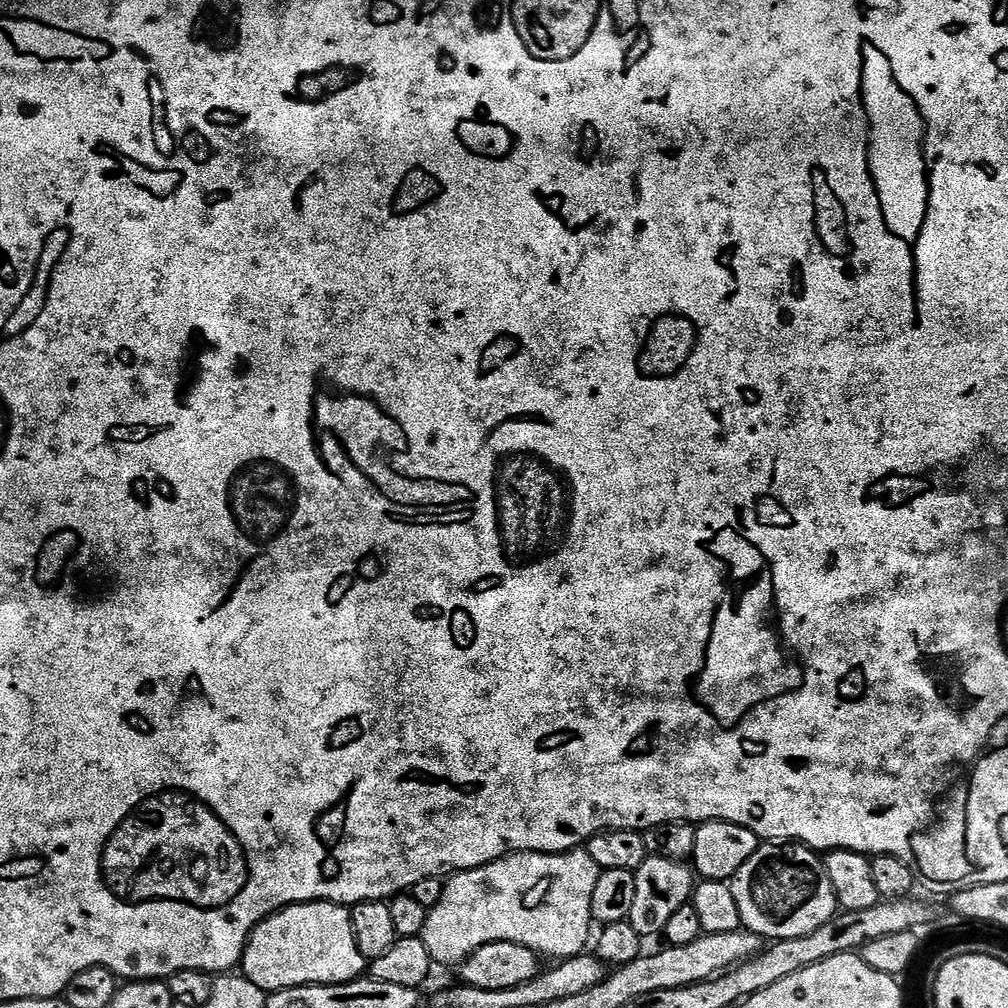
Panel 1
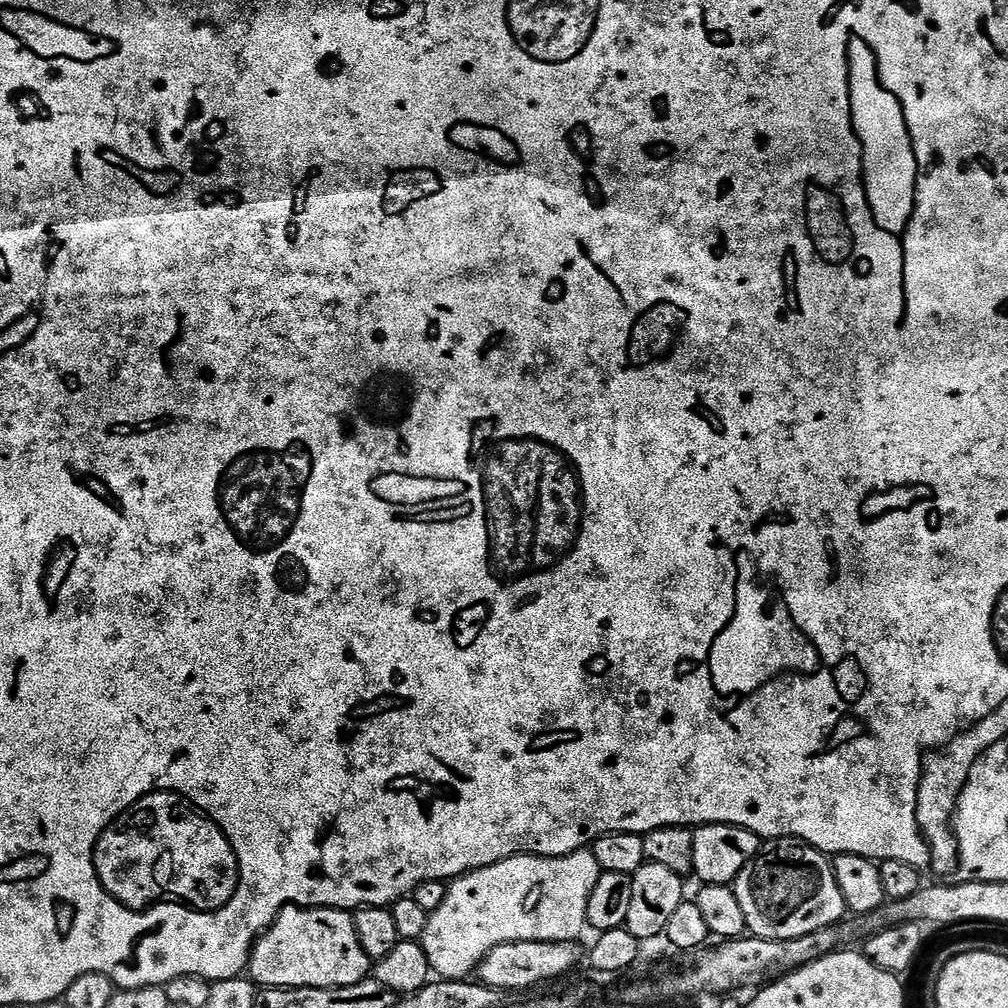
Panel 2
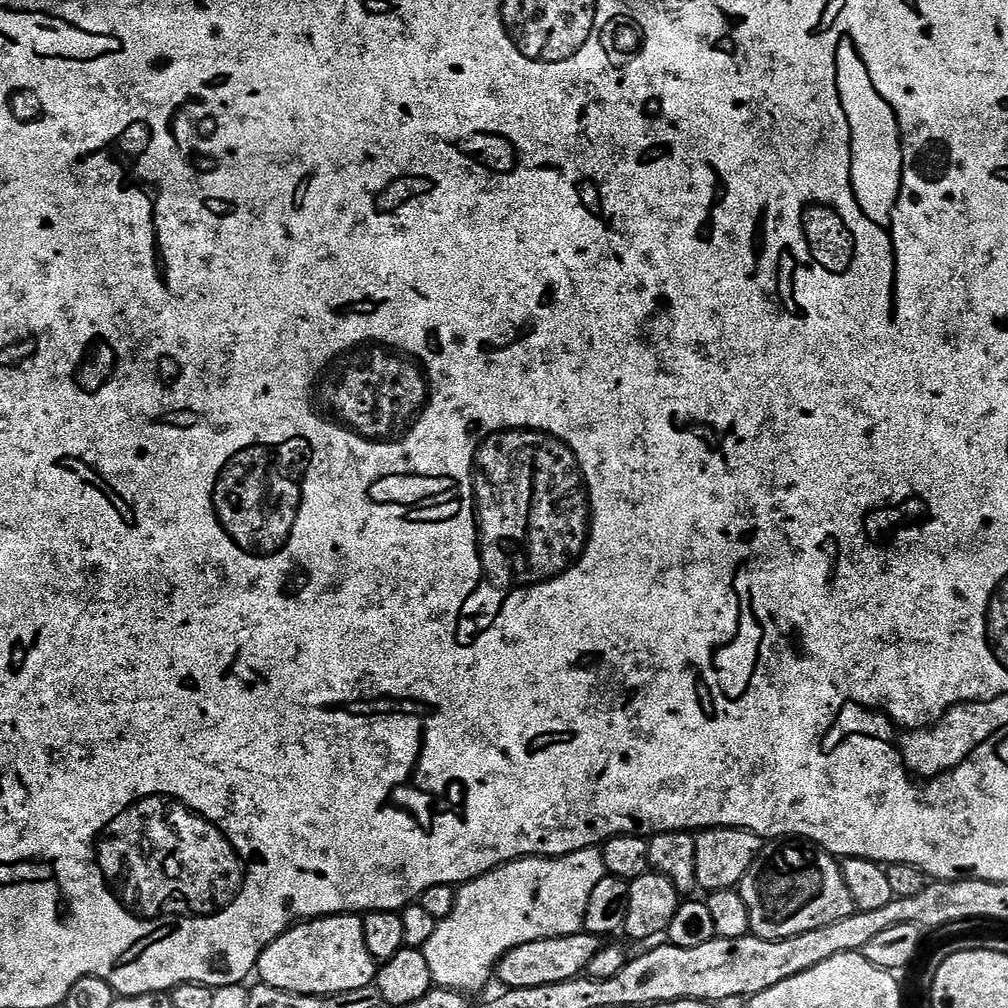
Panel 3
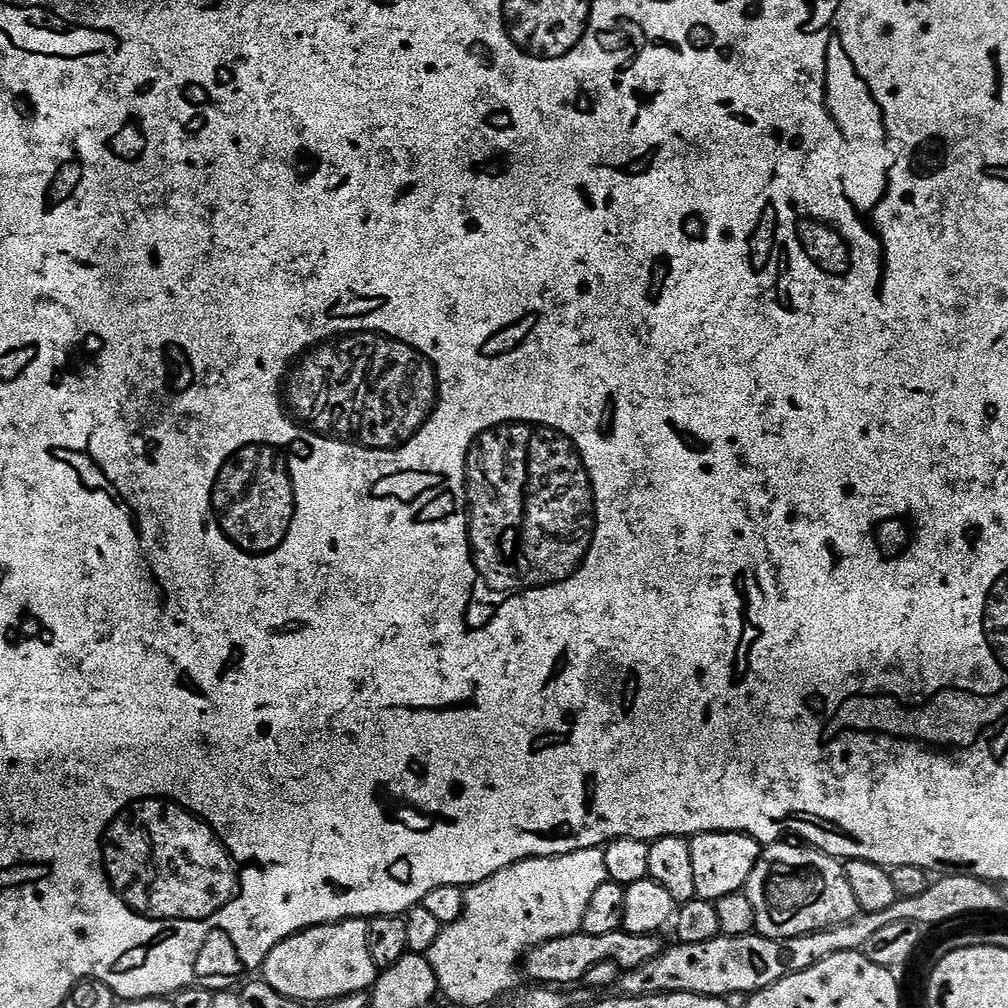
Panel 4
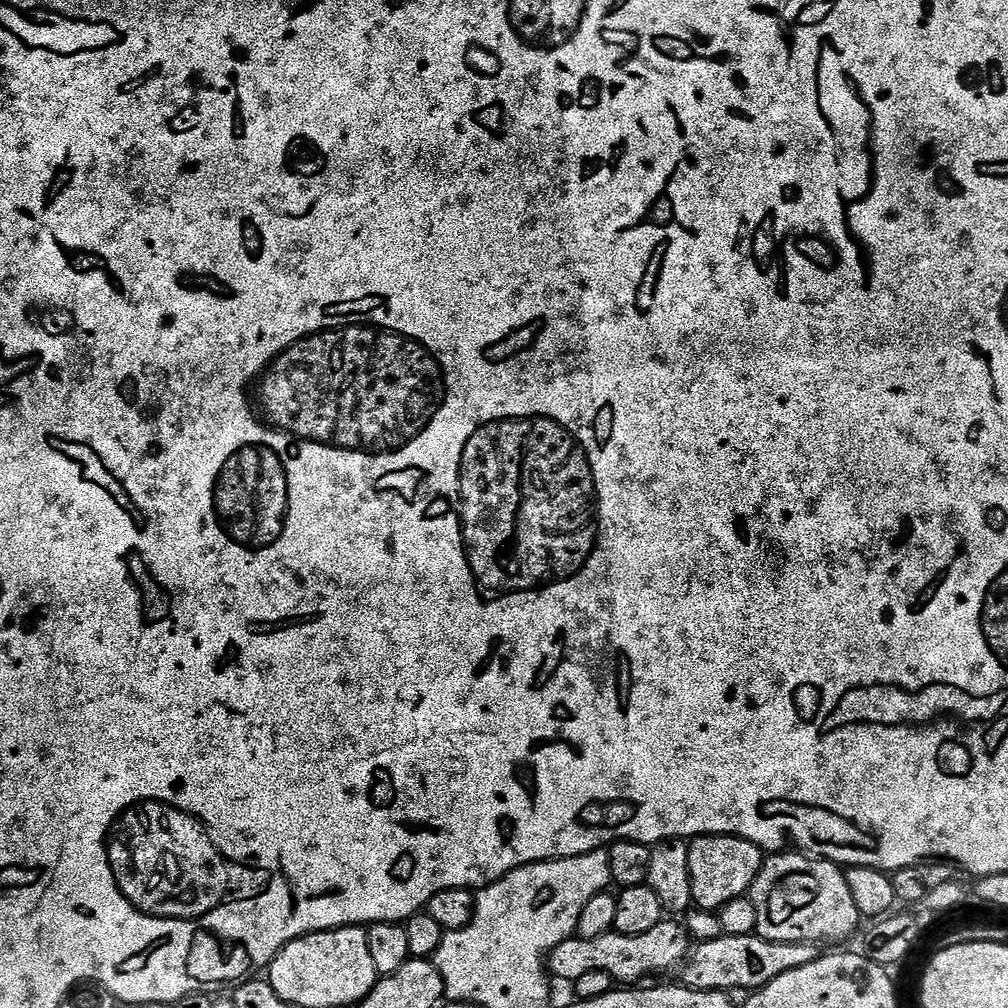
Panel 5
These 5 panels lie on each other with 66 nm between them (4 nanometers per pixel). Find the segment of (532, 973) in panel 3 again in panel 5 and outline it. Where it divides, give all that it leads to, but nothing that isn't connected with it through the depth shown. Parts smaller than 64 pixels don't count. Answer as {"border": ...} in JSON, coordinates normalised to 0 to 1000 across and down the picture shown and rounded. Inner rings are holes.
{"border":[[[670,912],[656,913],[649,923],[641,923],[641,927],[619,929],[613,924],[602,925],[593,931],[580,933],[568,931],[550,938],[550,942],[542,949],[542,960],[549,969],[570,974],[577,966],[586,966],[588,962],[597,962],[605,966],[605,970],[615,978],[631,978],[642,968],[651,968],[654,964],[674,961],[685,947],[685,928],[678,916],[670,917]]]}

